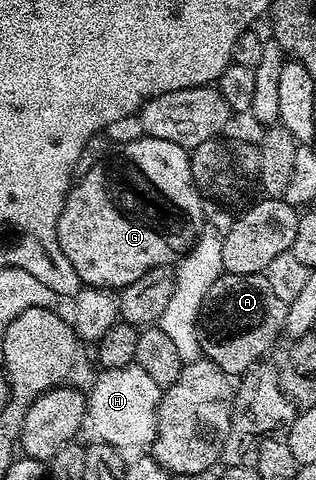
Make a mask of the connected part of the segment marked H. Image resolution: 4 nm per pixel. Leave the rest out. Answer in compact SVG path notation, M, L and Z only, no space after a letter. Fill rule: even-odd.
M138 366L101 370L87 394L89 428L102 441L116 447L147 446L156 438L157 409L162 388Z

